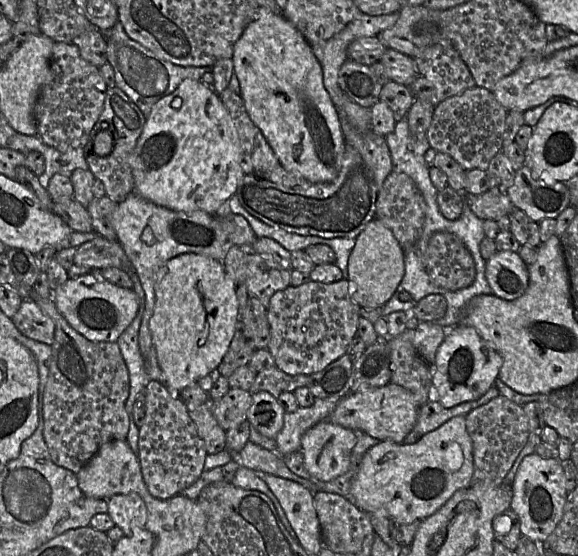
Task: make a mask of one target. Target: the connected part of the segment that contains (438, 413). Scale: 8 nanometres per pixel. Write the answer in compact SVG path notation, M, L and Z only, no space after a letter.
M494 384L481 398L463 402L451 408L443 407L437 399L432 397L427 403L420 407L413 431L424 435L439 428L453 417L467 416L473 409L488 403L499 395L500 392Z

